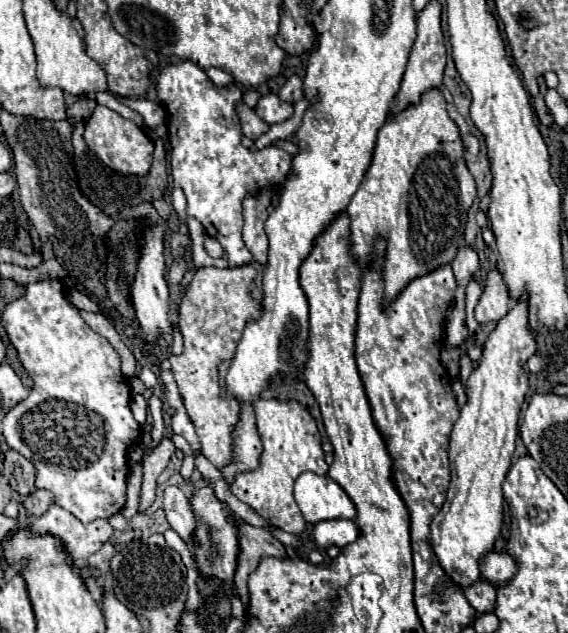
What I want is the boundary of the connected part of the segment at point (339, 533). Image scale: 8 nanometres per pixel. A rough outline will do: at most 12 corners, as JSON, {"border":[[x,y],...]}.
{"border":[[349,519],[321,521],[311,527],[321,549],[353,543],[361,535]]}

